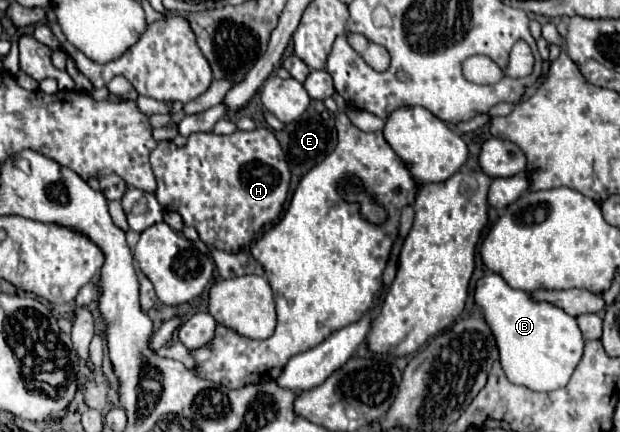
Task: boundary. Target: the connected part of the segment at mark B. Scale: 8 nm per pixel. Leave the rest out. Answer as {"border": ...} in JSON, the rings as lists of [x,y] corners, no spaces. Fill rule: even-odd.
{"border":[[[485,274],[477,280],[475,304],[483,310],[483,318],[493,330],[499,362],[509,382],[537,392],[551,392],[569,382],[585,346],[573,316],[551,302],[533,300],[525,290],[511,288],[499,274]]]}

